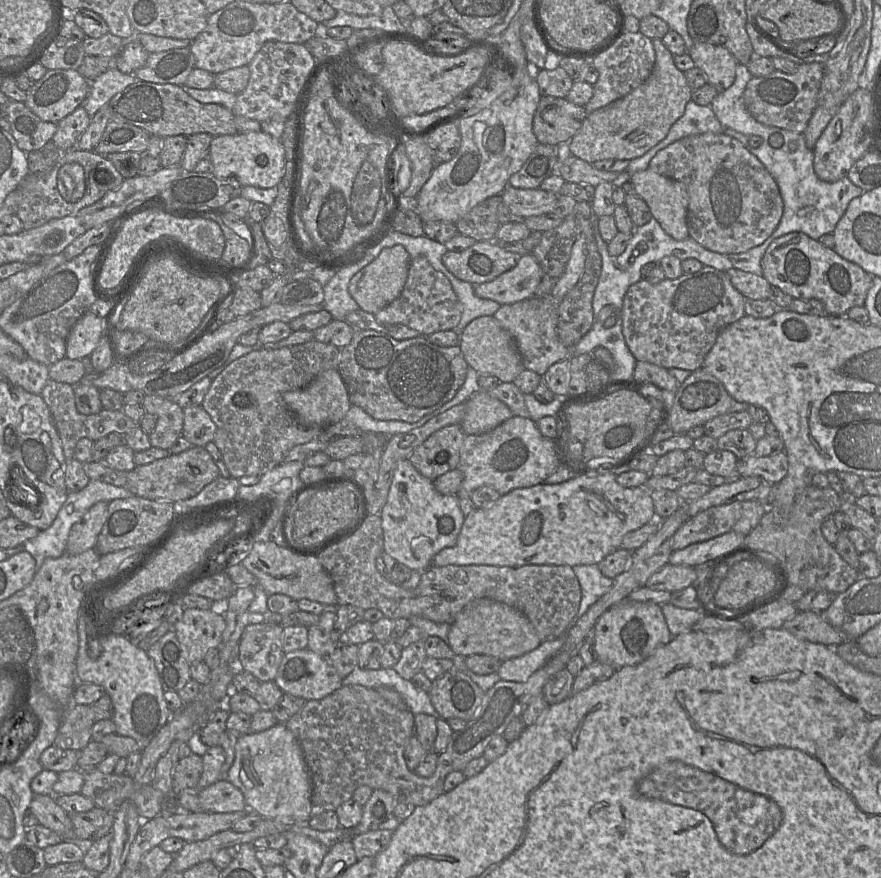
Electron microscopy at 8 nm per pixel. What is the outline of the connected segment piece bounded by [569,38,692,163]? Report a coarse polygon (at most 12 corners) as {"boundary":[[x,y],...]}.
{"boundary":[[653,39],[652,73],[587,114],[569,140],[588,163],[631,160],[663,140],[691,100]]}

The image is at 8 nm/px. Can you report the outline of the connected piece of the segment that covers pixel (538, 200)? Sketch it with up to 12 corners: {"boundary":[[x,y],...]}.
{"boundary":[[507,185],[502,202],[514,219],[551,213],[559,195]]}

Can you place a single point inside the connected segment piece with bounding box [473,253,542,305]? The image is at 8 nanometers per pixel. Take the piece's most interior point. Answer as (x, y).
(519, 283)

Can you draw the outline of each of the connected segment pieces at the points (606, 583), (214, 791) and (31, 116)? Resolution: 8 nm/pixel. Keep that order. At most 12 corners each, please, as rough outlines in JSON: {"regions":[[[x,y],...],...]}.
{"regions":[[[597,564],[571,566],[581,587],[577,618],[608,593],[613,579]],[[219,779],[197,794],[203,812],[247,809],[242,792]],[[10,101],[6,119],[25,153],[44,146],[57,123]]]}

